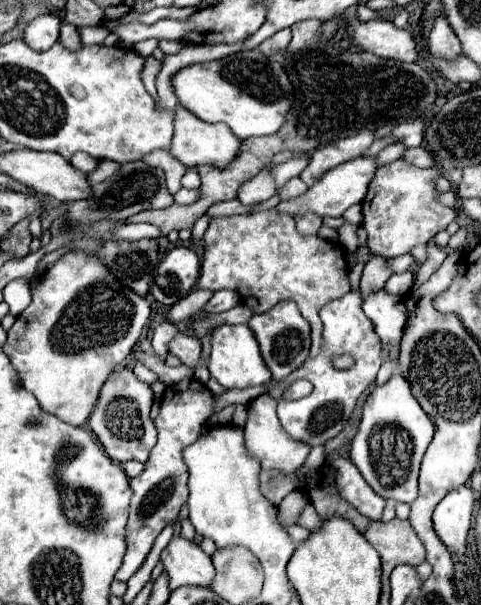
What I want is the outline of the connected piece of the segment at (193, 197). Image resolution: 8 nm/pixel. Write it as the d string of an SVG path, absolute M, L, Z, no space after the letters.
M182 188L180 192L174 194L174 200L176 200L178 204L192 204L192 202L198 200L198 196L200 196L198 190L186 190L186 188Z

